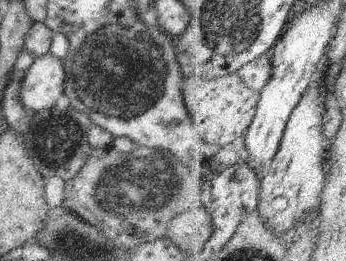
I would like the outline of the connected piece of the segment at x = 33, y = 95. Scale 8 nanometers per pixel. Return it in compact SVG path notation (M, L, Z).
M49 51L35 58L22 78L20 97L26 108L39 112L55 107L65 88L62 61Z

